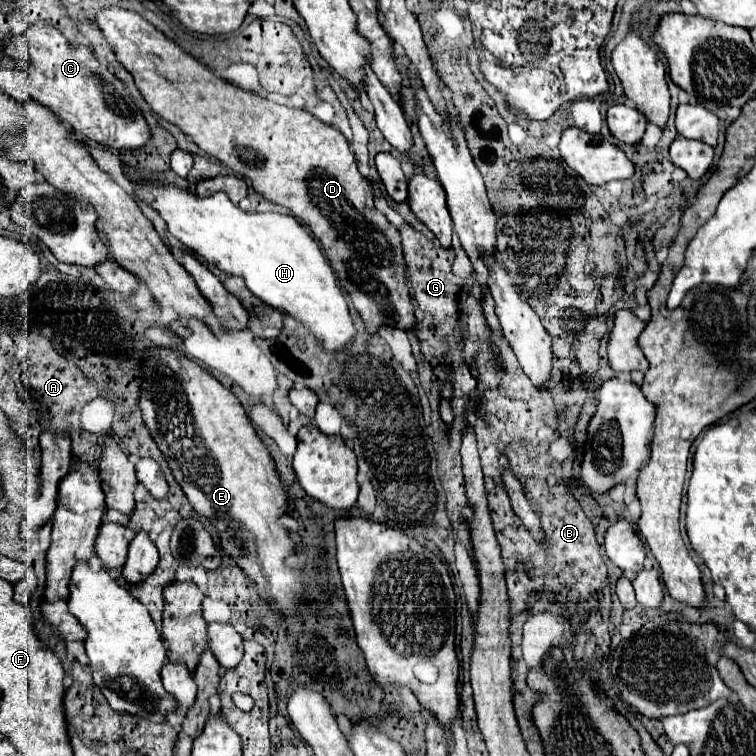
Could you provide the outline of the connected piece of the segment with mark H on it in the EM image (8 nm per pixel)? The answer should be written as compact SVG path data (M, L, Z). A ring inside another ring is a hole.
M145 181L143 187L147 187L153 193L151 207L165 219L167 229L173 237L177 237L185 247L195 251L199 257L217 265L227 275L241 275L253 295L257 295L261 301L265 301L273 309L281 313L289 313L291 317L307 325L327 353L341 351L355 337L355 325L351 321L343 291L339 289L335 271L331 269L329 261L321 253L319 243L307 233L307 229L293 215L247 213L247 211L241 211L237 205L233 205L229 197L225 197L225 193L199 197L195 193L183 191L173 185L157 187L151 181Z

